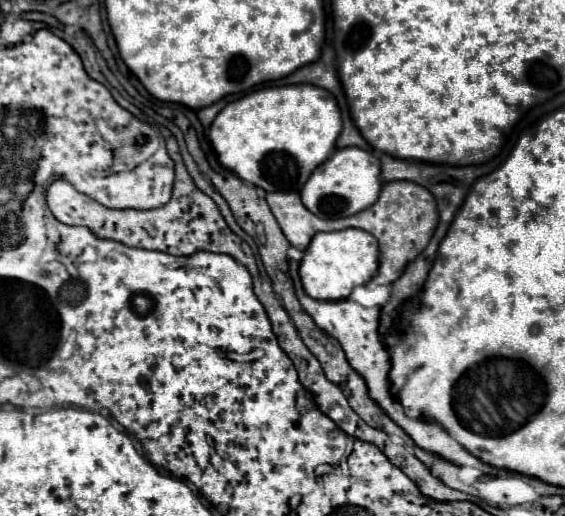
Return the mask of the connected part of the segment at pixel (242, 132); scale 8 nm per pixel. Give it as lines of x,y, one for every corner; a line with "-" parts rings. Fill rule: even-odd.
311,84
259,88
239,100
229,102
217,114
217,118
209,128
209,140
213,150
217,152
219,164
235,172
241,180
257,188
263,188
265,192
301,190
311,172
331,156
339,134
341,134
341,114
333,94

